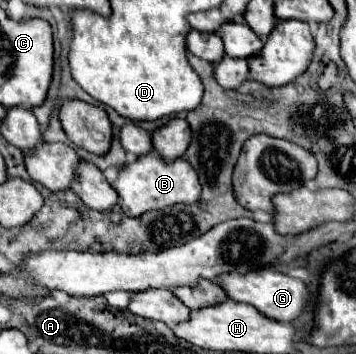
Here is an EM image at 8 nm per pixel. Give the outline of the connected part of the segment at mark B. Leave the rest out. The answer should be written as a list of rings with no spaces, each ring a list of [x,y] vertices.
[[[156,151],[140,155],[136,161],[124,165],[116,181],[112,181],[112,187],[116,189],[118,203],[128,217],[140,217],[146,211],[164,209],[176,203],[194,203],[200,197],[200,181],[194,167],[184,157],[164,161]]]

